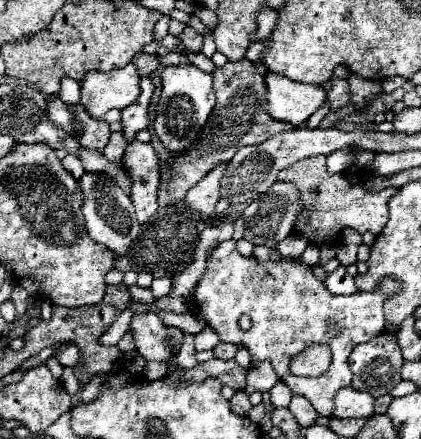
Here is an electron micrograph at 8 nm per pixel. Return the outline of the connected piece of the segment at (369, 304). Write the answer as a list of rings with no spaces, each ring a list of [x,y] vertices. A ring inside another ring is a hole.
[[[227,240],[223,244],[219,244],[219,248],[215,248],[211,252],[211,258],[207,260],[207,272],[203,276],[203,280],[197,284],[193,300],[197,310],[205,316],[207,324],[219,334],[219,338],[223,342],[235,342],[235,344],[243,344],[251,356],[253,362],[261,362],[261,360],[271,360],[273,368],[277,372],[277,376],[281,378],[281,382],[285,382],[293,394],[299,394],[303,398],[307,398],[313,408],[319,412],[319,416],[327,416],[333,412],[333,396],[337,390],[351,386],[351,370],[349,370],[349,354],[351,350],[361,344],[361,342],[369,342],[371,338],[379,336],[385,328],[385,316],[383,316],[383,302],[385,298],[393,296],[395,292],[399,292],[399,282],[393,278],[385,278],[383,286],[377,292],[357,292],[351,296],[337,296],[331,294],[323,282],[319,282],[313,272],[311,266],[303,264],[299,258],[281,258],[281,262],[259,262],[253,256],[251,258],[243,258],[233,240]],[[247,314],[251,318],[251,328],[245,332],[239,328],[239,318]],[[311,344],[329,344],[331,352],[333,352],[333,362],[327,370],[327,374],[319,376],[319,378],[301,378],[301,376],[293,376],[289,372],[289,362],[293,356],[297,356],[299,352],[303,352],[305,348],[309,348]]]

